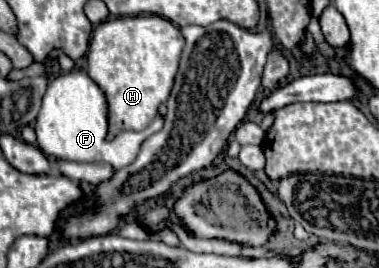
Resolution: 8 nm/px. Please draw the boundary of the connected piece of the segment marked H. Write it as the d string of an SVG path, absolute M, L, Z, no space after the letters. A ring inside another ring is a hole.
M119 16L93 30L87 52L87 72L103 88L109 102L109 138L121 130L143 130L167 100L177 74L185 38L161 16Z

